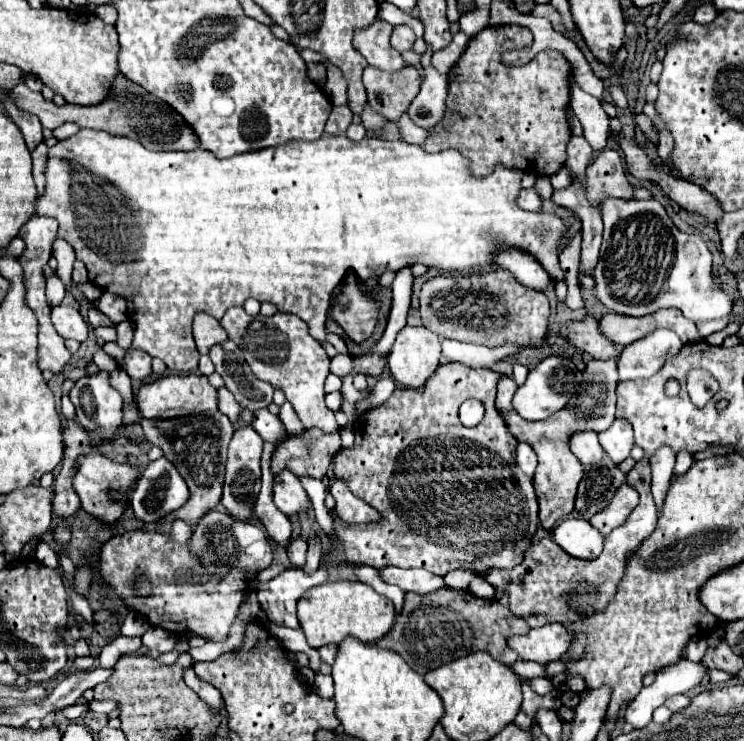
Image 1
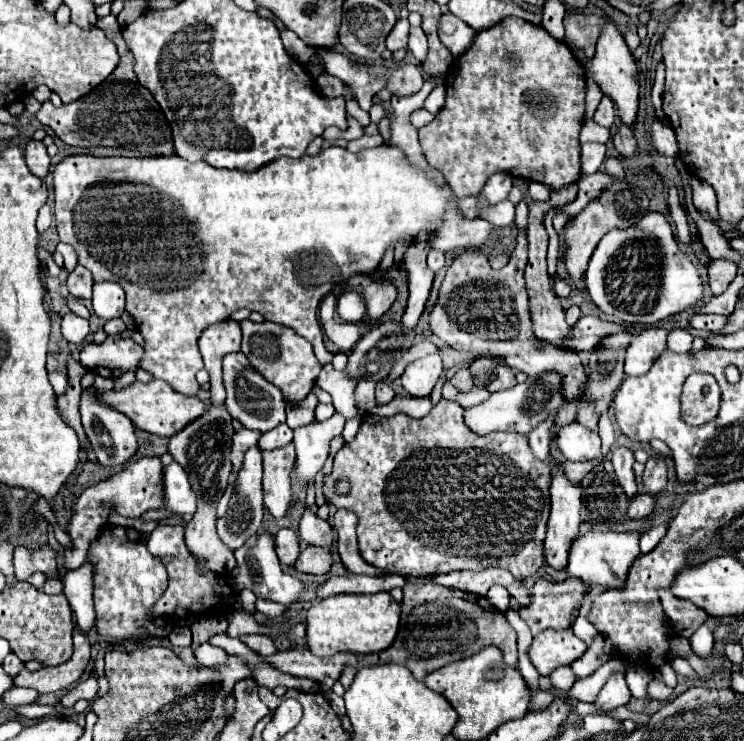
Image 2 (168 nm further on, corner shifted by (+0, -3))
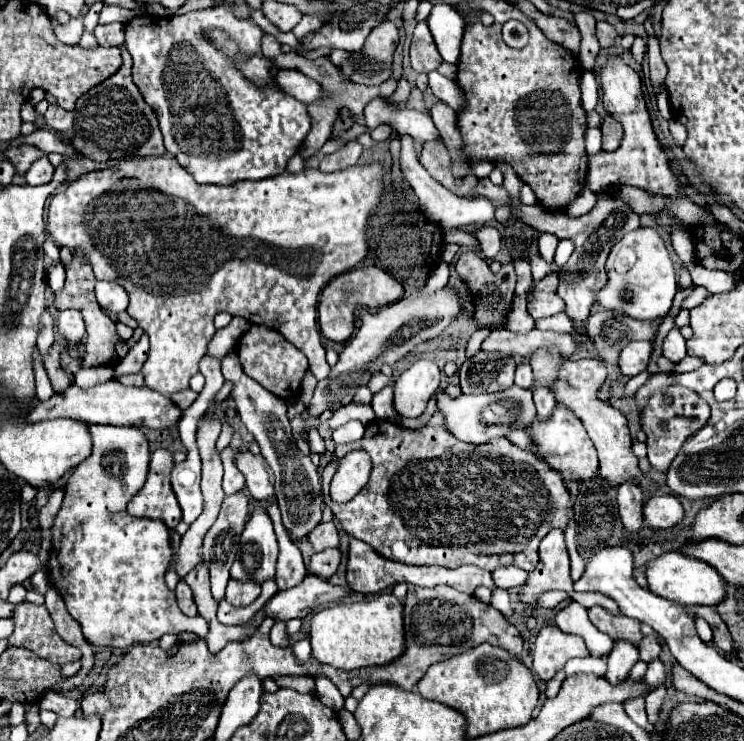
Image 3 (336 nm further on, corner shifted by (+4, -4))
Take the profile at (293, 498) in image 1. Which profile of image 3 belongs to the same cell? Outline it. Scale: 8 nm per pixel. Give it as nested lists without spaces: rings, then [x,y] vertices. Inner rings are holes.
[[[238,452],[234,462],[236,468],[246,476],[248,492],[260,502],[272,500],[270,496],[274,496],[274,472],[266,464],[266,460],[250,452]]]

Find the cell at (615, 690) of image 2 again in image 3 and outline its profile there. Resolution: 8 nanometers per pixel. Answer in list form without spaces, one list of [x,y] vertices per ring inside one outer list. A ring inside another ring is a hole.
[[[614,640],[614,646],[608,654],[608,672],[606,678],[612,684],[618,684],[628,678],[632,666],[638,662],[638,648],[632,642],[618,642]]]

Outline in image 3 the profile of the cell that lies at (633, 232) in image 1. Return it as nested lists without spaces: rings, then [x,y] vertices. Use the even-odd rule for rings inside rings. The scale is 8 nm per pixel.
[[[638,228],[634,232],[628,232],[620,242],[616,242],[606,262],[606,274],[608,274],[608,284],[596,296],[596,302],[602,308],[624,312],[638,320],[656,320],[672,308],[674,294],[678,292],[678,278],[676,278],[672,260],[668,256],[668,250],[664,246],[664,240],[656,232],[656,228]]]

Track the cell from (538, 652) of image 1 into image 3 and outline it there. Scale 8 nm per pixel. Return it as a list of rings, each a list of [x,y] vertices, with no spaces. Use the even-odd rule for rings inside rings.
[[[544,626],[534,642],[534,672],[548,682],[570,658],[588,654],[590,652],[580,636],[564,634],[558,626]]]

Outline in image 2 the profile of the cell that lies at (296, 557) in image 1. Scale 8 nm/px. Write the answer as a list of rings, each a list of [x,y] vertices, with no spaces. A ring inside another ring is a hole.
[[[308,545],[308,547],[298,555],[294,569],[296,569],[296,571],[304,571],[304,573],[324,575],[324,573],[328,573],[330,565],[332,565],[330,549],[320,549],[320,547]]]

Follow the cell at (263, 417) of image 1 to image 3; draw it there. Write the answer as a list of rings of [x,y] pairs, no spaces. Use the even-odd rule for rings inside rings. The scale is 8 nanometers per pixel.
[[[234,432],[234,438],[232,438],[230,446],[220,452],[222,462],[224,462],[224,492],[226,494],[234,494],[234,492],[244,488],[244,476],[234,464],[234,454],[238,454],[240,444],[242,444],[242,438],[240,438],[238,432]]]

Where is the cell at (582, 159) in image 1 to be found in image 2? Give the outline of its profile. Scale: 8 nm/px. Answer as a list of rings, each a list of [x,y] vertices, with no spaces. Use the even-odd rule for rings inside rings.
[[[586,121],[582,131],[580,131],[580,143],[586,143],[586,141],[608,141],[608,137],[610,137],[610,129],[600,127],[594,121]]]

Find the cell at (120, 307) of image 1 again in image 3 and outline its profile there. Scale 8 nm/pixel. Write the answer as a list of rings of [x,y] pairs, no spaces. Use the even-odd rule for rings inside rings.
[[[96,282],[96,298],[102,310],[118,314],[128,308],[128,294],[116,282]]]

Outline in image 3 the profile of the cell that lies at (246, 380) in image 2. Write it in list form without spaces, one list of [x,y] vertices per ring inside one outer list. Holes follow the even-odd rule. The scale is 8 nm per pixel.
[[[234,350],[226,354],[226,360],[222,360],[222,376],[234,382],[232,400],[238,410],[238,416],[242,418],[244,426],[254,436],[254,440],[260,444],[260,450],[262,450],[260,454],[266,458],[266,462],[276,474],[276,498],[282,510],[282,524],[292,542],[302,542],[308,538],[310,530],[314,530],[314,526],[318,526],[322,520],[320,472],[312,464],[310,456],[304,456],[300,448],[296,446],[296,438],[292,434],[292,428],[286,416],[286,404],[282,402],[282,398],[270,394],[266,388],[262,388],[258,382],[246,376],[242,372],[238,354]]]

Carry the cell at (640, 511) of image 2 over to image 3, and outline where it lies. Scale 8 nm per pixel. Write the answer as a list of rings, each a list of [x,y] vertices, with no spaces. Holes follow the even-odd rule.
[[[672,494],[650,496],[644,504],[644,522],[650,528],[672,528],[684,518],[684,508],[680,500]]]

